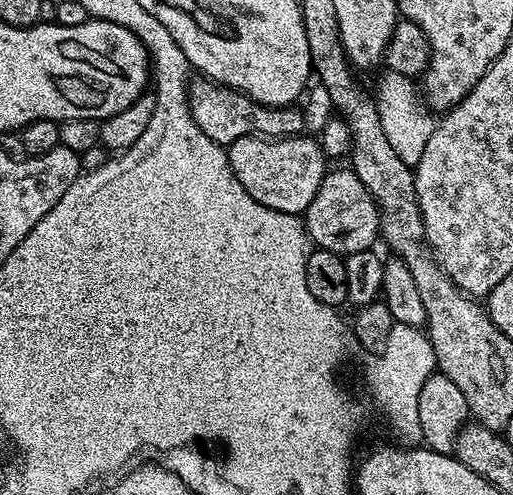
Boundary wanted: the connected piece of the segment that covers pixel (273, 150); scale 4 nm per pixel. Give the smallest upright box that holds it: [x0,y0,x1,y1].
[226,134,329,216]

